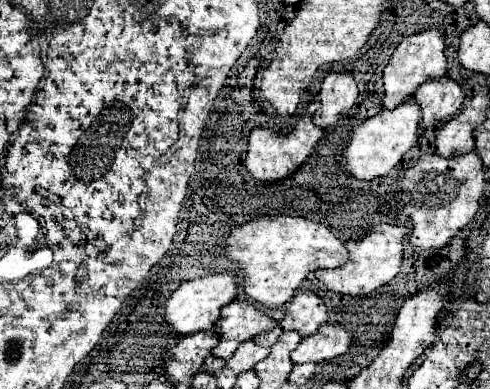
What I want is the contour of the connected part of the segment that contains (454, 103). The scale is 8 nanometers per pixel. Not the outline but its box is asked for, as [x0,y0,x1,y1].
[410,76,464,128]

